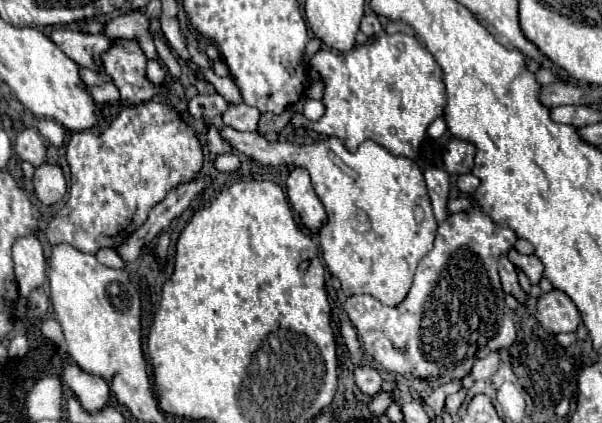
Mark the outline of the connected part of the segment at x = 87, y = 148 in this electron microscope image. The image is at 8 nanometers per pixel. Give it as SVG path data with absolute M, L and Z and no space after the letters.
M146 101L124 107L122 113L104 131L78 131L68 143L66 159L71 173L70 199L64 209L48 225L48 241L52 245L72 245L78 251L96 253L102 247L118 247L148 217L148 211L160 203L178 183L190 181L202 169L202 147L192 127L166 103Z

